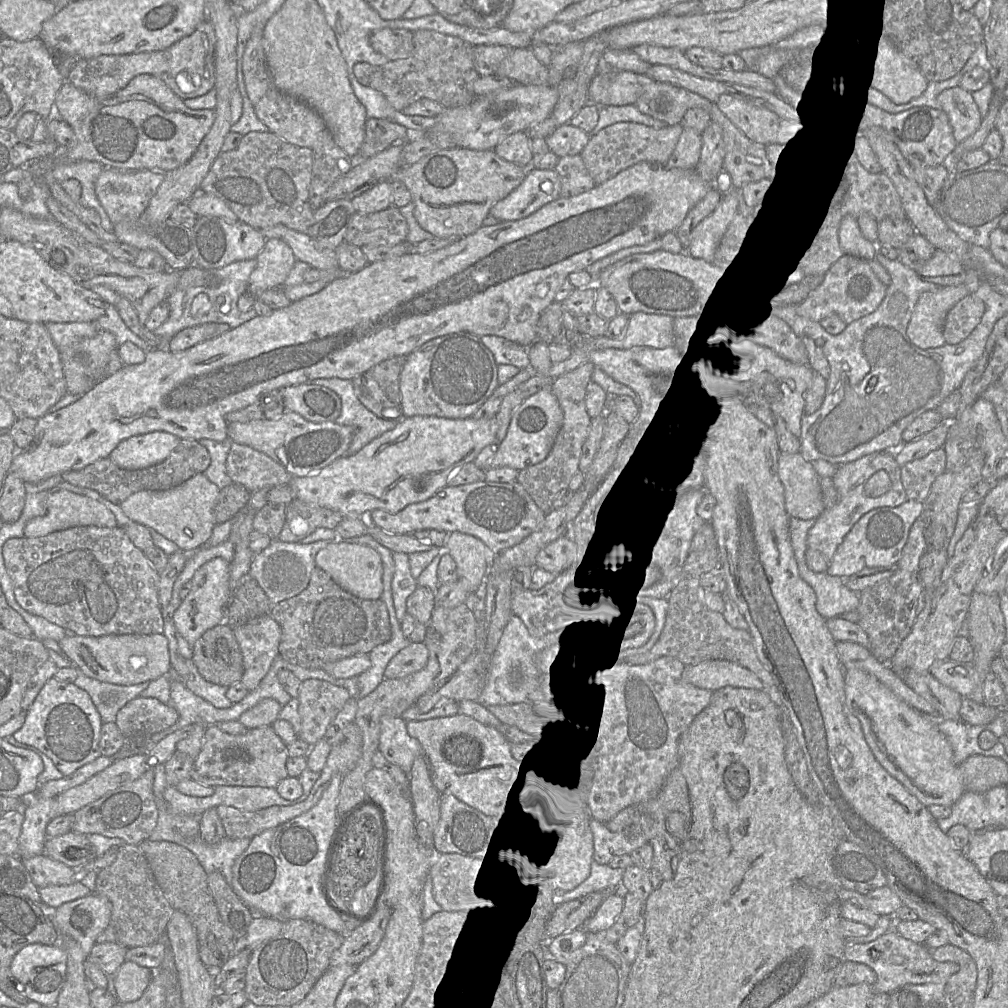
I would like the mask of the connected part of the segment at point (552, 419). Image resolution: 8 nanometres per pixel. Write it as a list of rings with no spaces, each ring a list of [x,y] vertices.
[[[550,388],[526,398],[512,413],[506,436],[499,444],[492,467],[510,467],[520,471],[541,463],[551,452],[562,422],[563,411]]]

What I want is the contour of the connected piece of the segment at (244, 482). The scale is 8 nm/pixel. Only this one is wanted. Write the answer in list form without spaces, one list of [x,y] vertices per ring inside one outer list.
[[[232,441],[226,470],[233,483],[244,486],[251,493],[265,487],[271,489],[282,485],[289,486],[293,478],[281,464],[268,455]]]

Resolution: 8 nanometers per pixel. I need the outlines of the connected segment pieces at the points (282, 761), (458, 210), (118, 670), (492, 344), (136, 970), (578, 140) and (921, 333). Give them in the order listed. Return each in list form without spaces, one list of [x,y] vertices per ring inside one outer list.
[[[208,725],[205,727],[203,743],[195,758],[189,779],[213,788],[217,786],[276,788],[288,777],[285,766],[287,759],[287,746],[270,726],[248,729],[244,734],[231,735],[221,731],[217,725]]]
[[[450,148],[401,167],[389,180],[395,177],[405,183],[415,204],[415,218],[422,228],[437,238],[464,237],[483,226],[491,207],[522,183],[527,169],[502,159],[494,149]]]
[[[110,634],[64,637],[60,647],[86,676],[117,685],[150,682],[171,670],[168,639],[164,634]]]
[[[485,335],[480,337],[483,344],[493,353],[498,365],[513,365],[521,370],[530,365],[527,347],[500,336]]]
[[[124,961],[114,975],[115,997],[118,1003],[138,1000],[150,984],[155,971],[131,961]]]
[[[570,122],[559,125],[545,138],[550,151],[558,157],[581,154],[589,140],[589,133],[571,125]]]
[[[965,284],[924,292],[918,299],[907,328],[910,340],[922,349],[946,344],[943,327],[948,312],[969,295]]]

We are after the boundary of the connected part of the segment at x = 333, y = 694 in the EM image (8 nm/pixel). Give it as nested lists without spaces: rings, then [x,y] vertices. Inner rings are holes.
[[[317,679],[303,681],[297,697],[301,718],[298,738],[310,746],[323,739],[327,728],[350,698],[343,687]]]

